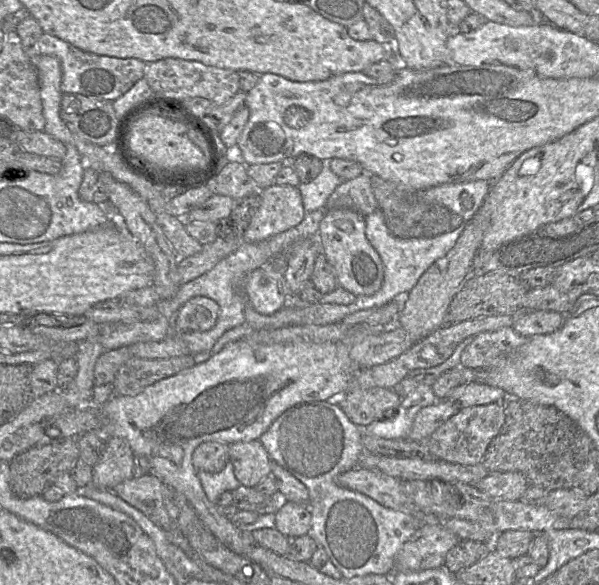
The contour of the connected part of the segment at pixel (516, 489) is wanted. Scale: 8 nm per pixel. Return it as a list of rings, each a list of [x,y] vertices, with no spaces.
[[[516,471],[489,473],[477,484],[477,488],[491,497],[518,501],[521,499],[526,489],[530,486],[526,477]]]

